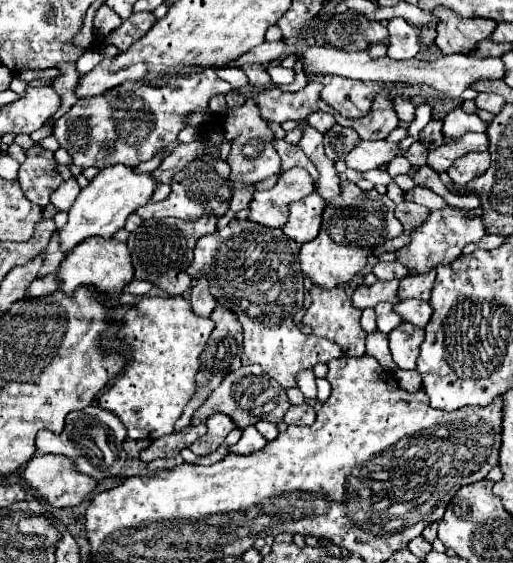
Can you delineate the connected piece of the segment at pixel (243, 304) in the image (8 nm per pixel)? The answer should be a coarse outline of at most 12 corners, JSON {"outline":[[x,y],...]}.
{"outline":[[250,220],[198,240],[206,276],[244,330],[242,364],[284,388],[342,356],[302,334],[300,244]]}

